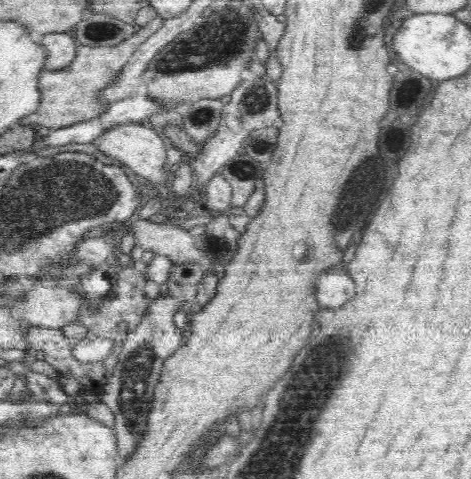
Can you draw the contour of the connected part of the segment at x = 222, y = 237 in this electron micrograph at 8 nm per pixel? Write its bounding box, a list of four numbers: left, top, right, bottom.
[133,215,241,273]

